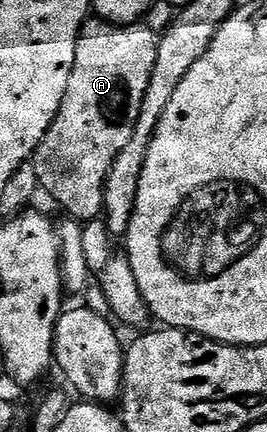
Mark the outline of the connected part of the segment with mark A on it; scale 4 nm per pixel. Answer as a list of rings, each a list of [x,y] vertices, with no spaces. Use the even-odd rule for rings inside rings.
[[[90,18],[82,26],[76,48],[76,62],[72,66],[64,102],[58,117],[32,157],[32,167],[36,170],[41,191],[46,191],[75,221],[89,222],[103,215],[108,170],[112,170],[112,162],[116,162],[120,150],[128,146],[128,138],[132,138],[148,82],[152,82],[152,66],[156,66],[158,42],[159,37],[142,22],[123,26]]]

